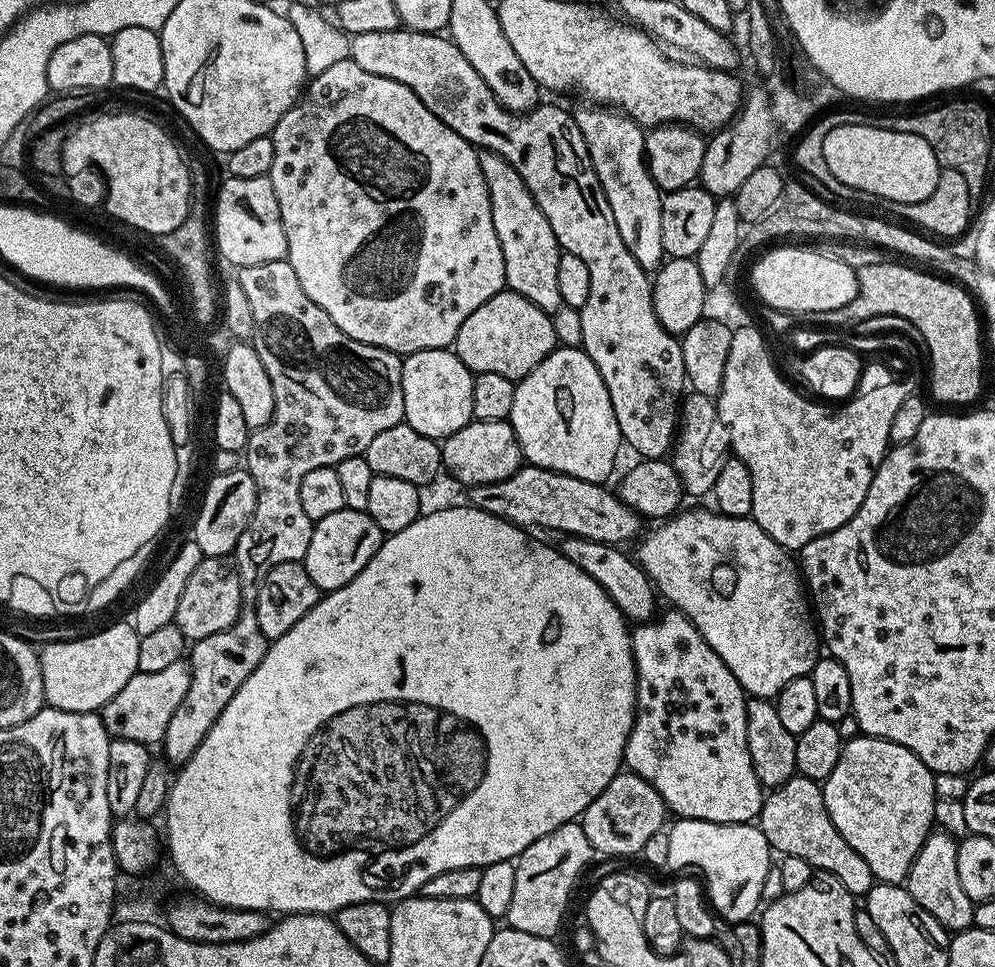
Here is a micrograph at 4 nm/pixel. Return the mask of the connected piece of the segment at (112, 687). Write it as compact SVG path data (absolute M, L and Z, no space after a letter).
M131 623L112 624L101 632L85 634L78 640L70 642L58 642L57 644L45 644L39 649L40 669L42 670L42 686L44 687L44 702L47 707L58 710L70 710L71 712L95 712L99 713L130 682L130 678L138 671L138 646L140 637L132 629Z

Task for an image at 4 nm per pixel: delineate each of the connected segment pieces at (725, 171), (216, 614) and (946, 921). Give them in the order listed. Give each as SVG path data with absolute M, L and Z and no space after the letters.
M764 86L749 87L742 107L731 124L719 129L704 146L704 157L698 177L699 187L717 198L735 197L736 191L754 174L765 167L768 151L772 148L772 130L776 125L771 116L771 100Z
M205 556L200 561L198 570L190 574L186 581L186 590L182 590L182 598L178 602L174 623L182 630L185 641L195 642L202 638L210 638L210 634L218 634L218 630L226 630L240 617L242 586L240 575L236 573L236 565L231 559L223 556Z
M934 830L926 838L922 850L914 858L908 871L906 887L909 894L934 918L949 934L965 932L973 927L972 919L976 904L968 897L966 890L962 890L962 881L958 878L958 850L957 837L952 837L948 832Z

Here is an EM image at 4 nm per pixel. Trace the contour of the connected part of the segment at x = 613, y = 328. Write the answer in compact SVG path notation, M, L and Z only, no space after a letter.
M401 26L353 35L348 56L358 62L366 74L378 74L382 78L402 82L402 86L410 86L426 110L446 122L454 134L466 138L466 142L477 149L506 158L506 162L510 162L510 166L522 174L526 190L534 194L534 202L538 202L542 214L546 214L546 222L550 222L550 230L554 230L554 238L561 249L578 254L578 258L582 258L590 270L590 298L586 298L586 306L580 308L582 347L594 366L598 366L602 382L606 382L610 406L614 406L614 418L618 418L621 441L627 447L629 444L637 452L637 457L646 460L667 457L677 437L678 413L686 392L682 346L680 340L667 332L662 322L658 322L652 301L652 280L649 273L634 262L634 254L626 250L626 242L622 242L622 234L618 234L618 222L614 222L614 214L610 214L610 202L606 202L598 174L594 174L594 166L590 162L582 130L578 130L576 125L575 115L547 102L537 104L528 112L506 110L498 98L490 94L490 86L482 82L482 74L478 74L478 70L466 62L466 54L462 54L455 42L444 34L414 32Z

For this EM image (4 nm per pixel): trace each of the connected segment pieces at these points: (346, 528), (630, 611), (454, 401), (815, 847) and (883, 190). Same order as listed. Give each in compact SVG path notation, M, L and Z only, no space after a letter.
M343 508L334 514L326 514L326 518L313 523L310 546L302 561L306 574L310 574L321 593L344 588L366 566L366 562L374 558L384 538L385 533L380 531L378 522L374 522L367 512Z
M565 535L561 540L564 541L559 541L560 553L566 558L570 558L570 562L574 562L574 566L578 566L578 570L586 570L586 574L590 574L590 578L594 578L594 582L598 582L598 586L602 586L602 590L606 590L606 594L610 594L610 598L618 606L618 610L624 615L625 620L636 624L647 624L657 615L656 600L658 601L658 596L654 591L653 582L639 563L633 557L631 560L624 553L627 551L623 547L594 542L581 536Z
M451 347L418 350L402 360L402 398L404 399L403 423L418 434L443 442L450 434L472 423L474 402L474 373L458 358Z
M794 775L782 786L771 789L765 795L764 805L760 808L758 827L767 838L769 845L781 857L793 856L810 862L816 872L829 872L854 898L867 897L872 888L874 877L870 866L842 834L830 822L830 814L826 810L824 789L817 781L802 775Z
M853 122L846 126L838 126L830 130L830 134L826 134L826 142L822 142L822 154L826 158L826 166L830 166L830 174L834 174L838 182L864 192L867 196L913 204L930 198L930 194L934 194L934 188L938 186L941 166L936 161L934 150L930 150L928 143L918 138L918 134L902 134L886 126L875 128L872 124Z

